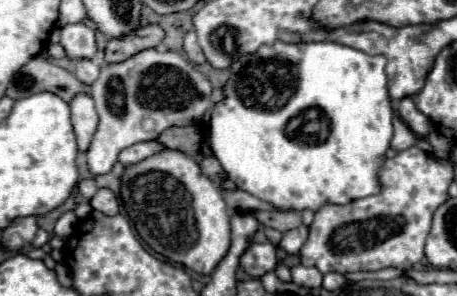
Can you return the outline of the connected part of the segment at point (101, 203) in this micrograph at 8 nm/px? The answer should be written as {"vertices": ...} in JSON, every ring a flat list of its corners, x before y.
{"vertices":[[101,188,101,190,95,192,95,196,91,198,91,206,93,206,93,210,103,212,107,216,113,216,113,214,119,212,117,196,111,190,107,190,107,188]]}

